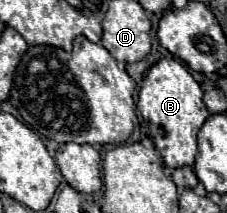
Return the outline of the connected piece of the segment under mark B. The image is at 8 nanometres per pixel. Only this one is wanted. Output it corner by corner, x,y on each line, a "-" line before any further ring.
177,59
157,61
149,69
139,89
137,109
141,111
143,119
149,121
149,135
153,139
153,145
169,169
195,165
197,131
209,117
209,111
201,97
203,97
203,91
199,83
191,77
191,73

